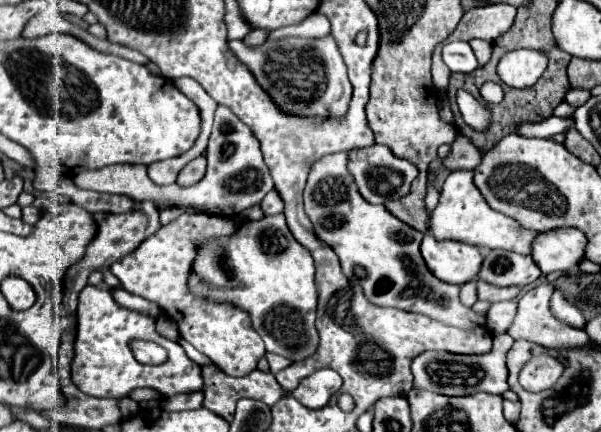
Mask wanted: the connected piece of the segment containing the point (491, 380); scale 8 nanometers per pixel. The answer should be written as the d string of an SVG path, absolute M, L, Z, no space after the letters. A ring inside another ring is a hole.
M503 332L503 334L495 334L495 344L489 354L463 356L463 354L449 354L449 352L433 352L433 354L423 352L413 360L413 364L421 366L423 370L423 390L443 394L443 396L471 396L477 392L503 394L509 390L505 358L513 342L515 340L507 332Z

